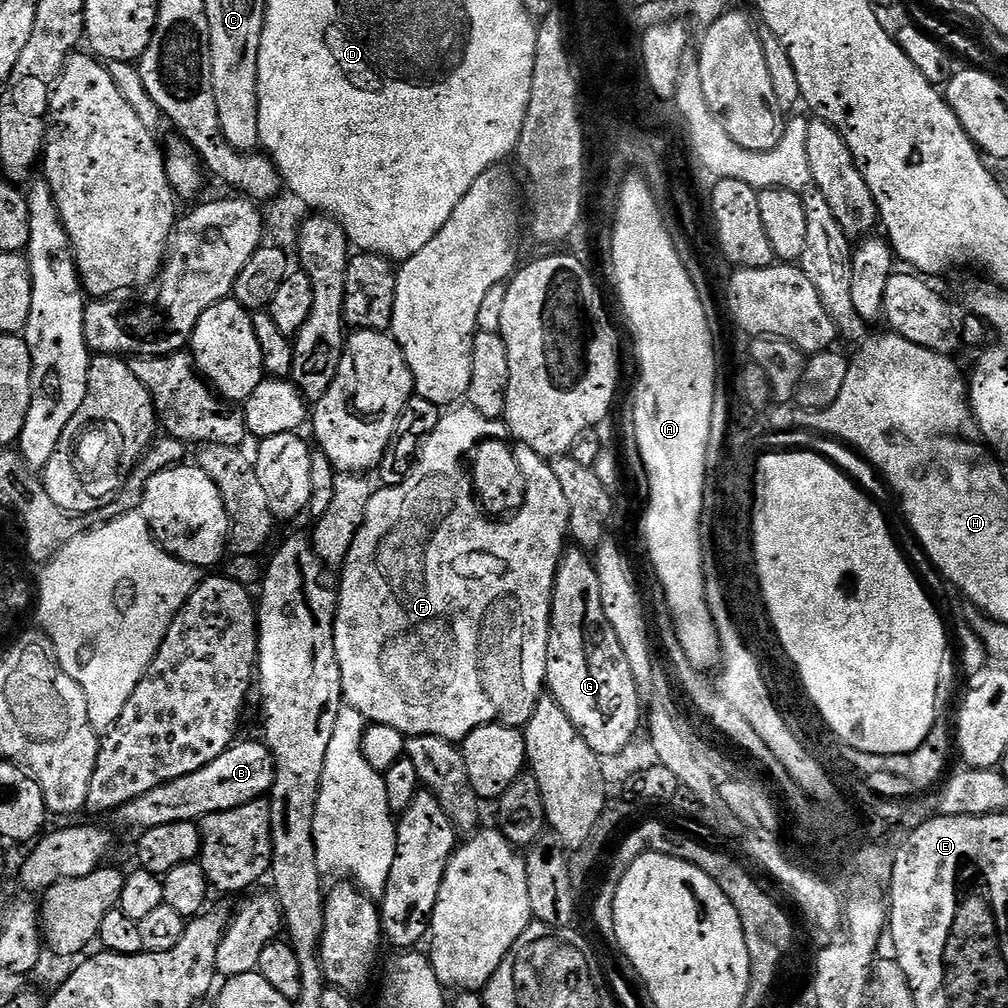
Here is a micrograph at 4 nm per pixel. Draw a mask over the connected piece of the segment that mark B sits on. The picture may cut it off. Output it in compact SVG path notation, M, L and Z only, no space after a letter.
M256 740L233 743L221 756L214 758L214 762L202 766L202 770L194 770L194 774L186 774L186 778L174 778L174 782L166 782L150 790L150 794L142 794L142 798L123 804L116 809L115 819L135 830L166 826L170 822L199 822L206 815L234 810L246 806L246 802L267 797L276 777L276 763L268 745Z

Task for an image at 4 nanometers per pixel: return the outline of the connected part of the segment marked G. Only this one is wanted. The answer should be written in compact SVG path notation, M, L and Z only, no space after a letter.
M568 550L560 557L560 565L556 571L556 581L554 582L554 590L552 591L552 621L550 622L550 630L548 631L548 657L546 658L546 681L547 691L558 702L558 706L562 706L562 710L566 710L566 718L570 718L570 722L578 730L578 734L582 734L582 738L586 738L586 746L590 746L590 750L594 750L601 758L608 756L616 756L632 739L636 736L636 731L642 728L642 708L640 712L640 692L641 685L637 684L634 674L630 670L630 662L626 662L626 654L622 654L622 642L619 640L618 634L614 634L614 630L610 626L610 622L604 613L602 606L602 590L598 582L598 574L594 567L594 560L587 551L584 550Z

